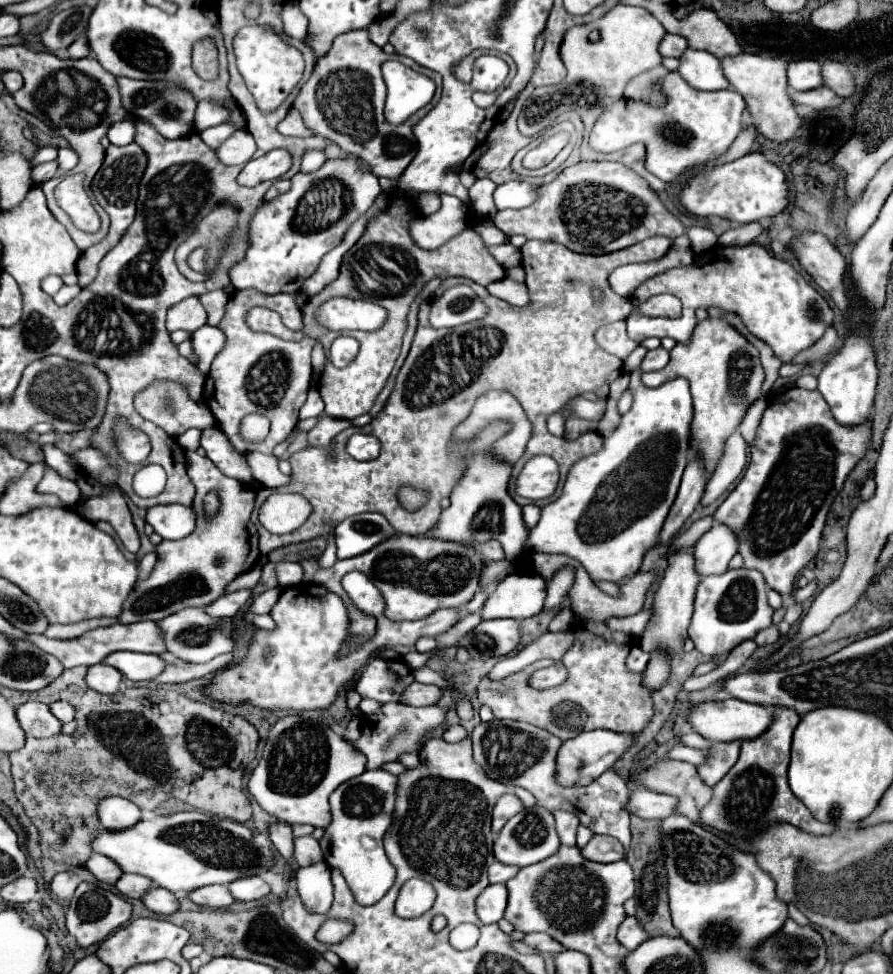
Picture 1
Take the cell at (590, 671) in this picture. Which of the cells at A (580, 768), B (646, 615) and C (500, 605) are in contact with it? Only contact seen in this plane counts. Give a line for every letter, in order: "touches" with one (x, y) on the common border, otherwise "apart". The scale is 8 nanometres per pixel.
A: touches (597, 728)
B: touches (624, 631)
C: touches (540, 575)

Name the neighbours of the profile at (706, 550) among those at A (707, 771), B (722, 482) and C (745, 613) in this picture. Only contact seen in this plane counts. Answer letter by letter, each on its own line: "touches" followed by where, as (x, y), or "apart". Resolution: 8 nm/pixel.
A: apart
B: apart
C: touches (716, 574)

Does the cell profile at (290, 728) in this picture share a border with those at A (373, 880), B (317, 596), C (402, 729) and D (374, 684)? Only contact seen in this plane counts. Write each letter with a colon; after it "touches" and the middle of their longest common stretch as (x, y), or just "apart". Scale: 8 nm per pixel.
A: touches (332, 792)
B: touches (295, 711)
C: touches (363, 754)
D: apart

